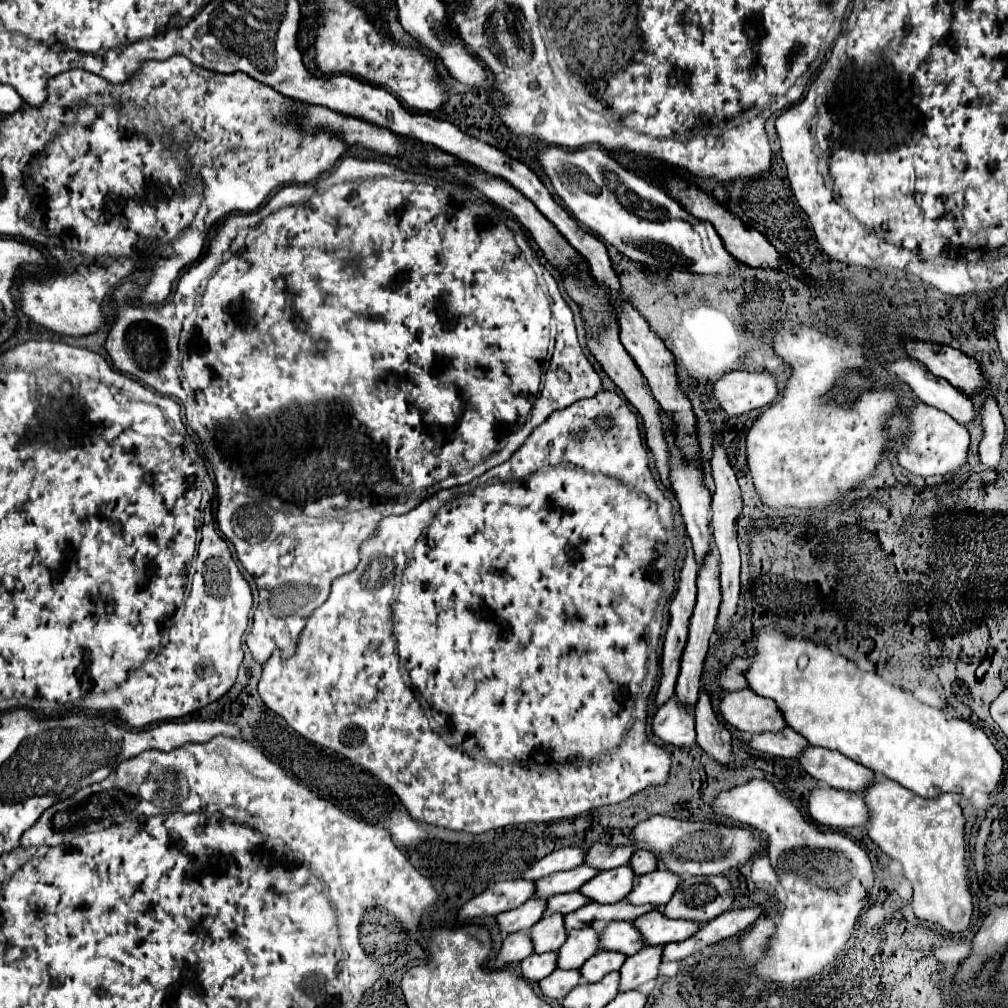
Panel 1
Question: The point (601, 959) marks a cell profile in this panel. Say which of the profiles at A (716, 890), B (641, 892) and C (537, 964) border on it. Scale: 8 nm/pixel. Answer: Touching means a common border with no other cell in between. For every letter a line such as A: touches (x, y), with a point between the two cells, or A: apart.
A: apart
B: apart
C: apart

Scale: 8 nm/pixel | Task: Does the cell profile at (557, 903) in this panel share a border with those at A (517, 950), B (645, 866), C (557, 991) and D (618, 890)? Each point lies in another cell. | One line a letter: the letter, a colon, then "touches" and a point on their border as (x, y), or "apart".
A: apart
B: apart
C: apart
D: touches (585, 895)

